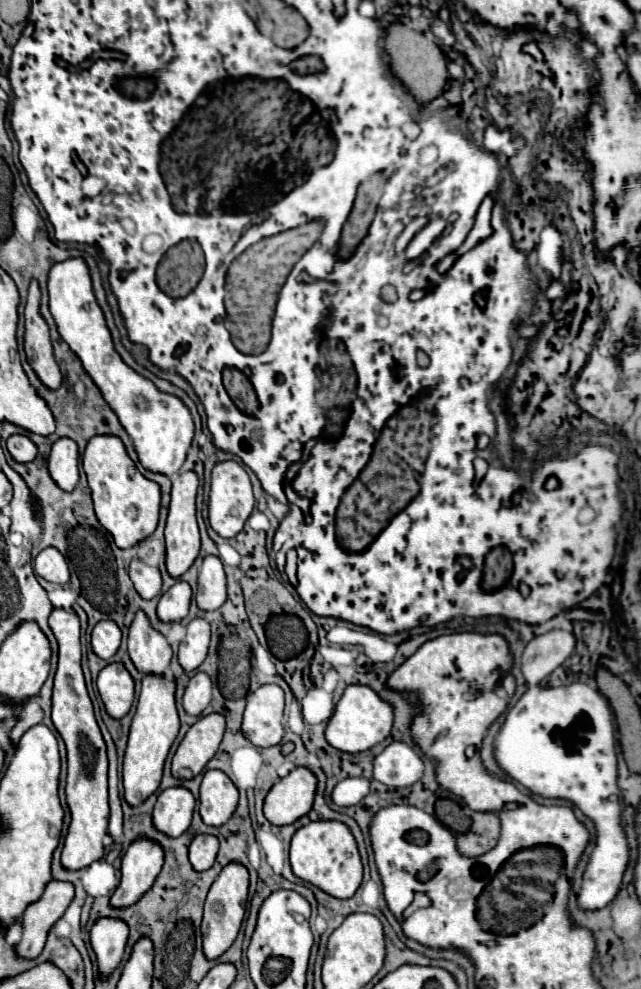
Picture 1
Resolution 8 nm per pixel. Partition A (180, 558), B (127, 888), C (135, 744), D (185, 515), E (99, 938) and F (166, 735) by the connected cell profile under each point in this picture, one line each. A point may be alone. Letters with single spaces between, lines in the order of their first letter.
A D
B
C F
E

